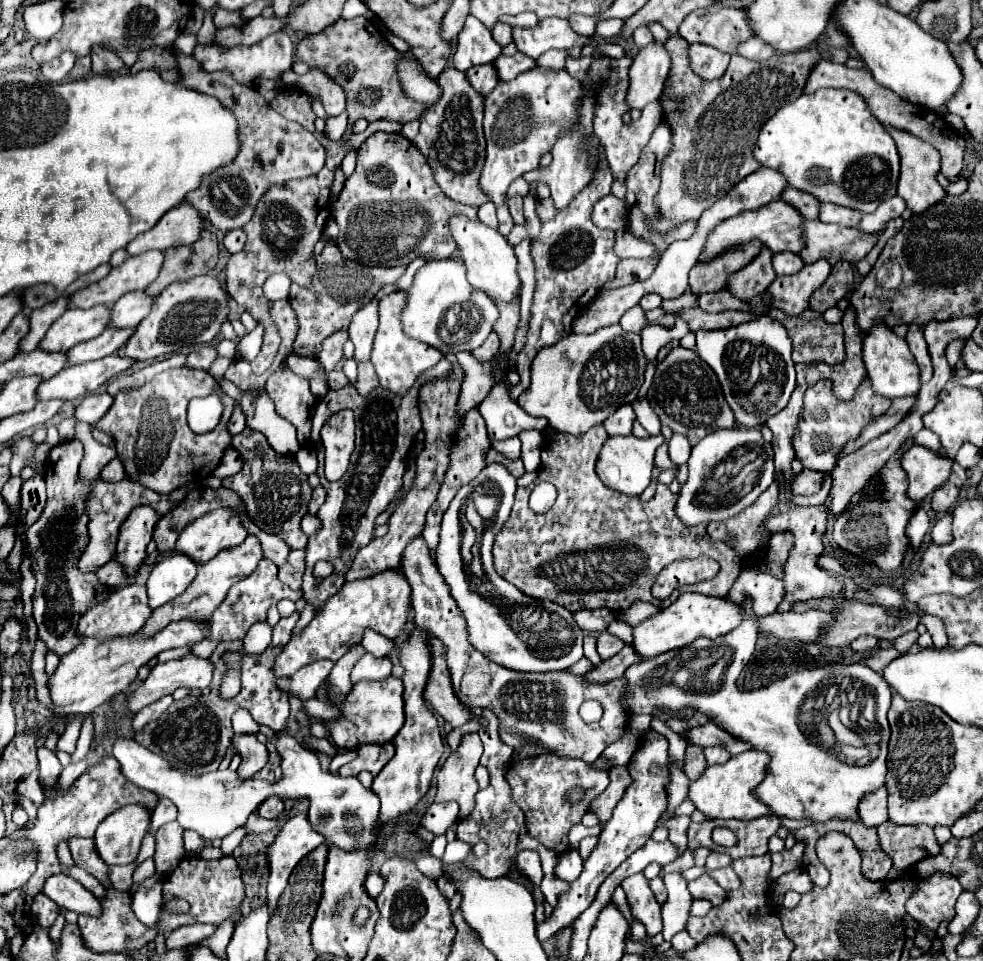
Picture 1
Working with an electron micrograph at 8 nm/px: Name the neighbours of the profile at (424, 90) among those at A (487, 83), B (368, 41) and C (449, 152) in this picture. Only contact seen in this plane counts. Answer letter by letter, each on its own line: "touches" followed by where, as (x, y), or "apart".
A: apart
B: touches (403, 87)
C: touches (441, 90)

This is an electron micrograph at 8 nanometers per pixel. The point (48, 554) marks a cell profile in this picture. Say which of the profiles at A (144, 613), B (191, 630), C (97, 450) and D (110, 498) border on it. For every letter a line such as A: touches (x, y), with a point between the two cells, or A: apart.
A: touches (81, 617)
B: touches (73, 649)
C: touches (81, 461)
D: touches (87, 535)

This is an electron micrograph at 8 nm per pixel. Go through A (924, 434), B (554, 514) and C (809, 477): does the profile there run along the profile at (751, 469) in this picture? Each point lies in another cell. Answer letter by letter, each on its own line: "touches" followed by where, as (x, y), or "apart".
A: apart
B: touches (681, 519)
C: apart

